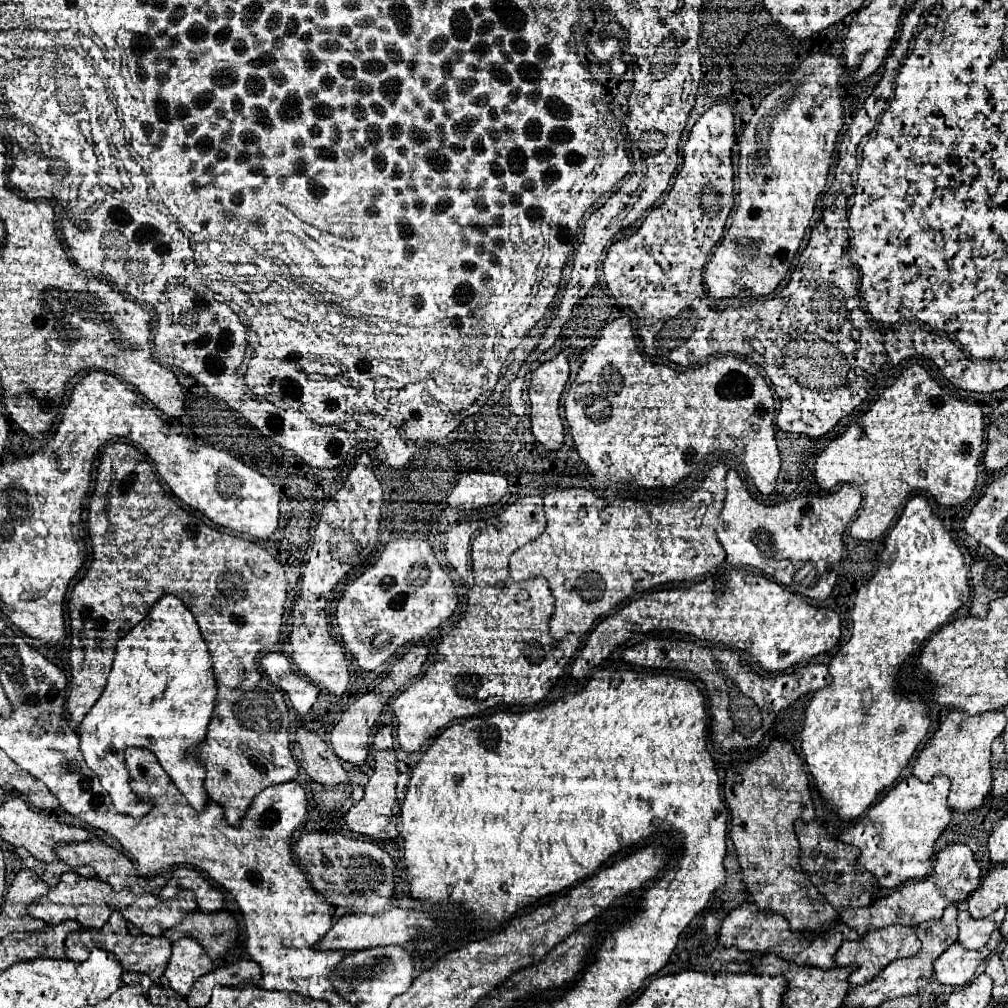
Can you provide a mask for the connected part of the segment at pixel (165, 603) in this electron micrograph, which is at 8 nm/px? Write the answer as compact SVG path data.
M162 597L150 609L150 615L118 641L108 685L78 727L82 755L120 813L142 819L152 809L148 799L138 799L130 789L124 763L124 751L128 747L152 751L174 785L186 795L188 803L196 811L206 809L206 801L210 801L204 789L206 767L202 761L198 763L192 749L206 739L216 695L218 685L212 659L194 615L178 597Z

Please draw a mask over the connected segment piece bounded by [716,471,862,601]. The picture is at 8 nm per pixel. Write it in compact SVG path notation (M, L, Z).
M736 471L726 475L726 501L718 517L718 539L732 565L750 565L790 587L794 593L824 601L832 595L842 559L842 535L860 509L860 491L842 485L838 493L796 497L780 505L764 505L748 495Z

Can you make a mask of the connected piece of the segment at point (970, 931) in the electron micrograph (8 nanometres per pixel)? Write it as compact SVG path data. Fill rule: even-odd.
M960 911L958 929L960 929L958 933L960 945L964 945L966 949L978 949L990 939L990 933L996 929L996 923L990 917L974 919L972 915L968 915L968 911Z

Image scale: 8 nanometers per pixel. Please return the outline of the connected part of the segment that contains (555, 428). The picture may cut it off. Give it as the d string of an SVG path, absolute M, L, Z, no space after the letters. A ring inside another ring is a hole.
M560 353L556 355L554 359L542 363L534 375L532 375L532 385L530 385L530 393L528 393L528 399L530 399L530 431L534 435L534 439L544 445L548 451L556 451L562 447L564 443L564 425L562 425L562 419L560 419L560 413L558 413L558 401L560 401L560 395L568 383L568 377L570 377L570 367L568 367L568 359Z

